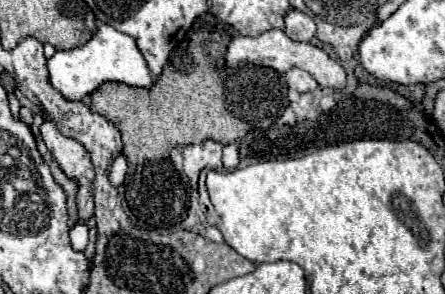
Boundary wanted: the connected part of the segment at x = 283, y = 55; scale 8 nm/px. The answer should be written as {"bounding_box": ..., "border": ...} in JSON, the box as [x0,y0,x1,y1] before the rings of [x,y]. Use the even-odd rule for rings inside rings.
{"bounding_box":[226,30,346,88],"border":[[[266,30],[256,38],[254,36],[234,36],[226,48],[226,68],[238,68],[238,66],[246,66],[246,64],[266,66],[266,68],[274,68],[278,72],[288,72],[290,68],[302,68],[320,86],[328,86],[328,88],[342,88],[346,84],[346,72],[336,60],[332,60],[318,46],[290,40],[282,30]]]}

